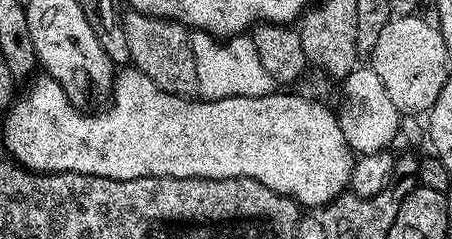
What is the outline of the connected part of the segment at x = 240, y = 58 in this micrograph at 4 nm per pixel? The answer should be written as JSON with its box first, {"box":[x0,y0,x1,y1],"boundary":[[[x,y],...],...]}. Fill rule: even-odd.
{"box":[189,32,275,101],"boundary":[[[190,32],[189,42],[195,59],[197,93],[206,101],[231,99],[232,97],[262,97],[274,92],[275,83],[263,68],[259,51],[255,51],[252,36],[238,35],[218,39],[209,33]]]}

